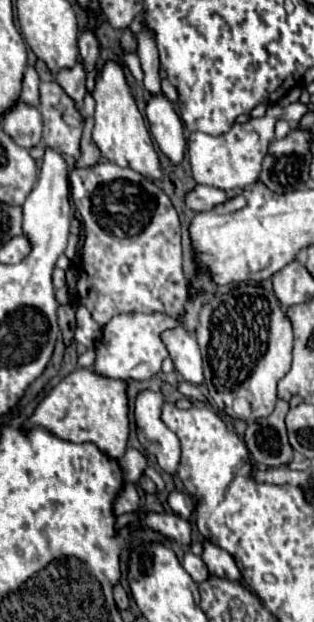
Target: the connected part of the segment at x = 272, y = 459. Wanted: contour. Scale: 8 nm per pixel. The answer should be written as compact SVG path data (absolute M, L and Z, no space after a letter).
M278 400L274 412L268 418L250 422L244 434L244 442L250 454L262 466L284 466L292 460L292 448L286 438L284 416L288 412L288 402Z

